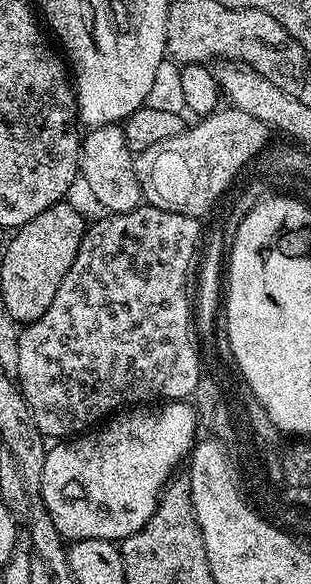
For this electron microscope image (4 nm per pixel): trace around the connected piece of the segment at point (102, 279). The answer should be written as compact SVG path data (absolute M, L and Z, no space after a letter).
M146 204L128 214L103 216L100 222L88 225L77 260L65 272L53 304L45 316L26 323L19 332L17 385L44 439L78 436L90 431L98 418L106 419L120 408L192 397L199 367L195 363L196 347L191 346L189 337L193 298L187 295L187 281L193 278L200 233L200 219Z

